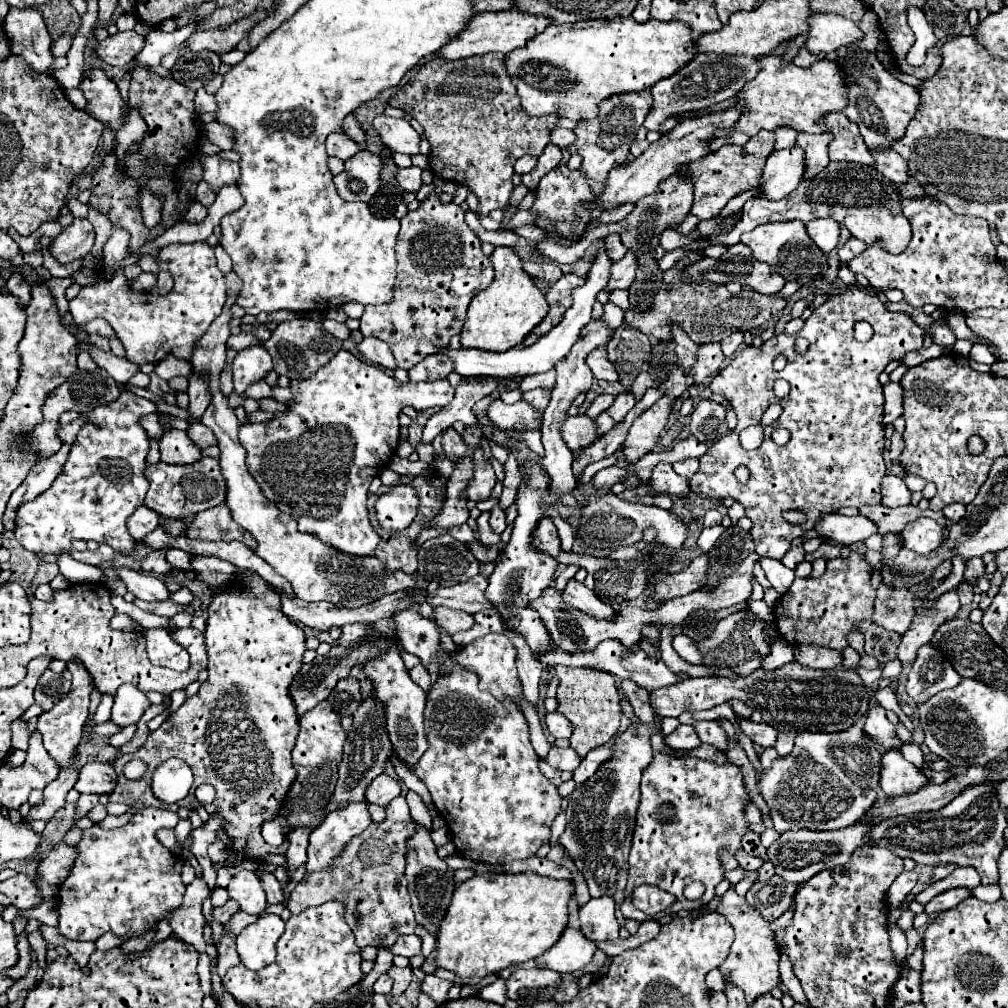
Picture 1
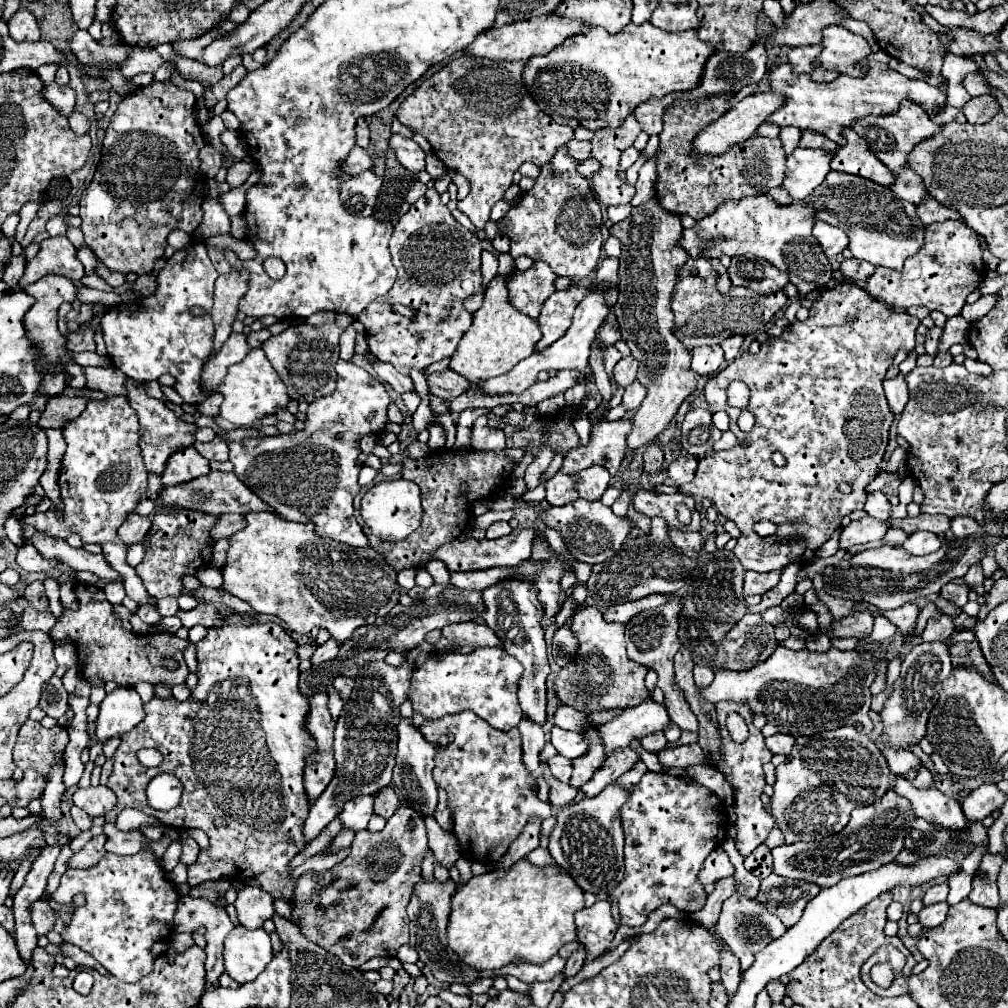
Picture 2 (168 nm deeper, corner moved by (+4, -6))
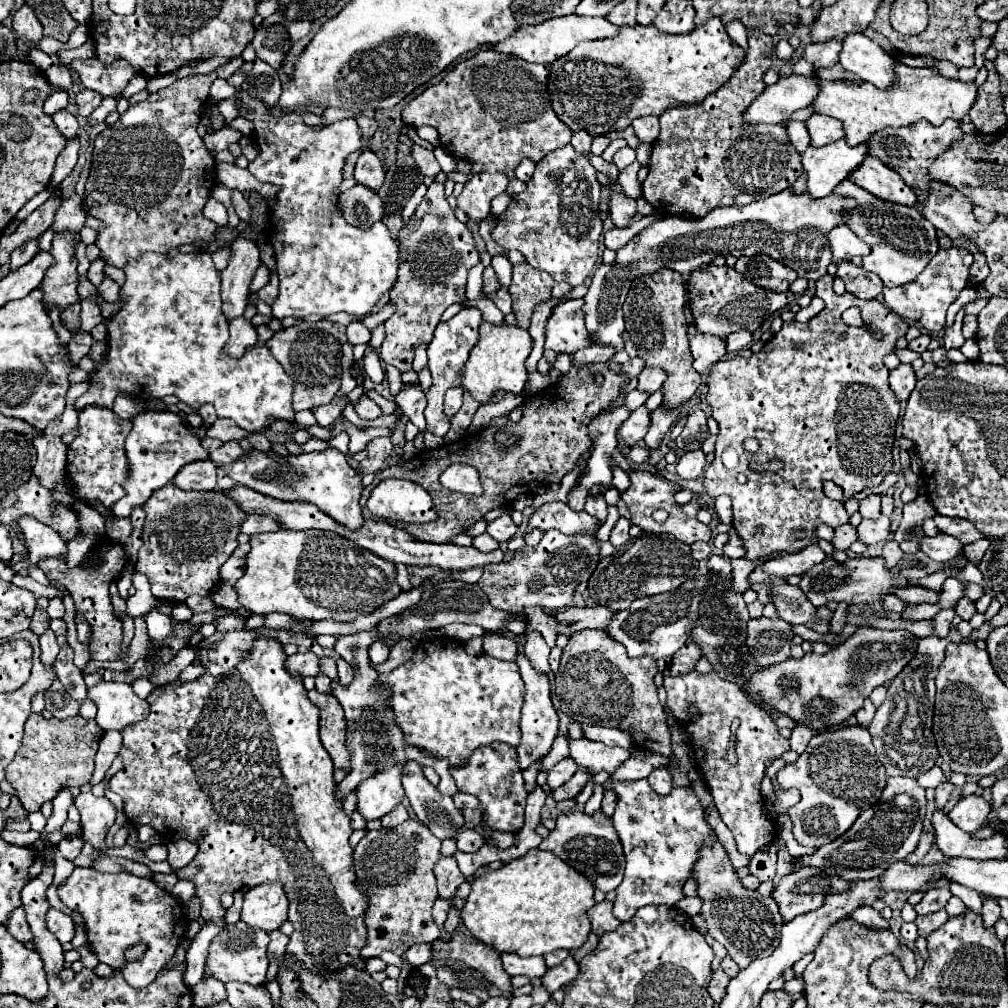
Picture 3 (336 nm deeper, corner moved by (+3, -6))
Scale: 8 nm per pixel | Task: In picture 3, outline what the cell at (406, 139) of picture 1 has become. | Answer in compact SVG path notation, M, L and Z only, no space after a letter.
M413 145L413 159L419 165L421 173L427 175L427 177L431 177L431 179L435 179L437 173L441 171L441 167L439 167L433 151L427 151L427 149L419 147L419 145Z

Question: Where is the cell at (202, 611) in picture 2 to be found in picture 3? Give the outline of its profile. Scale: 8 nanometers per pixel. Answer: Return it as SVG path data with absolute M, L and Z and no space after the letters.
M225 615L221 619L215 621L217 623L217 631L237 631L237 629L243 629L245 627L245 619L243 617L237 617L237 615Z

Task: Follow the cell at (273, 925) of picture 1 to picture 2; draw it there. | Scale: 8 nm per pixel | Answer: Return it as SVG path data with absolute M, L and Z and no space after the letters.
M238 925L226 937L226 943L224 943L224 967L230 973L230 977L234 977L238 983L254 981L266 969L270 959L272 959L272 943L270 943L270 935L262 927L250 931L250 929Z

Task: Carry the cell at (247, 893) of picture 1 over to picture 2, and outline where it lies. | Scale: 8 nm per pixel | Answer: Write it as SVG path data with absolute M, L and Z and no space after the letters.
M246 885L244 889L240 889L234 901L240 925L244 925L246 929L262 927L262 923L274 915L272 901L272 895L262 891L260 887Z

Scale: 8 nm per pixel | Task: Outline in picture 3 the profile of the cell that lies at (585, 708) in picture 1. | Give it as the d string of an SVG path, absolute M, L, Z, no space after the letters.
M579 769L565 785L557 787L557 789L551 793L551 797L553 797L557 803L563 801L563 799L573 799L573 797L579 795L579 791L585 787L587 781L589 781L589 775L587 775L583 769Z

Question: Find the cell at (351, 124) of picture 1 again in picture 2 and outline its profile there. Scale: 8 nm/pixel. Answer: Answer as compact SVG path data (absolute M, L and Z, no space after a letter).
M358 119L356 123L356 145L366 149L368 147L368 141L370 141L370 133L368 133L368 125L364 119Z

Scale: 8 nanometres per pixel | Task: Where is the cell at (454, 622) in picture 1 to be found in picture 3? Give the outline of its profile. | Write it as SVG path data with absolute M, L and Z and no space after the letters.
M483 635L483 651L501 661L515 661L517 643L501 635Z

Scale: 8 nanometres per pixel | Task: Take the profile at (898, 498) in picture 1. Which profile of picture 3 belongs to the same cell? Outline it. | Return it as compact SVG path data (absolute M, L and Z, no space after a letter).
M869 495L869 497L865 497L865 499L859 501L859 513L861 513L861 517L865 517L865 519L875 519L875 517L879 517L879 515L881 515L881 513L879 513L879 507L881 507L879 495Z

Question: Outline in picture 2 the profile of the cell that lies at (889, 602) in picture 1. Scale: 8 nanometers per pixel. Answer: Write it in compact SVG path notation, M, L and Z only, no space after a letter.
M856 611L850 617L844 617L842 621L832 623L832 635L834 637L856 637L866 639L872 633L874 617L868 611Z

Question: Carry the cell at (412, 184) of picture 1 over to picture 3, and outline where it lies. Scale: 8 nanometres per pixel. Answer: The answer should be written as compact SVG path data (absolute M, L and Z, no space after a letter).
M421 184L407 201L407 203L403 206L401 210L401 216L403 223L406 224L412 215L415 212L416 207L421 203L423 197L427 192L427 186L425 184Z

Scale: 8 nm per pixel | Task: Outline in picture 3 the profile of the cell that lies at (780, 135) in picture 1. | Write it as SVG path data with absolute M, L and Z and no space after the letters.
M789 121L787 123L787 133L789 133L789 139L791 139L791 143L795 145L795 149L799 153L803 153L809 147L809 133L807 133L805 123L801 123L801 121Z

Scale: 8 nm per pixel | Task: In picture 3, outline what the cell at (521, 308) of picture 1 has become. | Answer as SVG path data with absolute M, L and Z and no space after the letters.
M483 321L483 327L479 327L479 335L481 335L479 343L471 349L471 355L465 363L463 389L467 389L479 405L489 403L491 397L499 389L521 393L525 383L527 383L525 359L529 357L531 347L533 347L529 333L521 327L509 327L509 325L495 327L491 323Z

